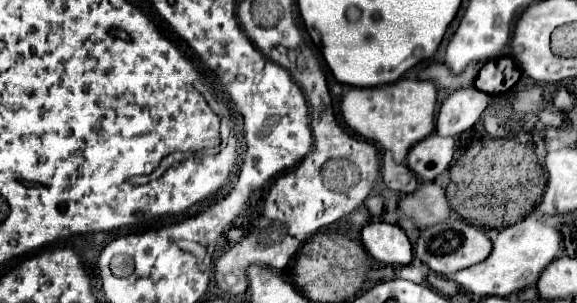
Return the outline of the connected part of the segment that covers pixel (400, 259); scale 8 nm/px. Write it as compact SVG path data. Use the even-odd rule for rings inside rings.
M373 222L361 228L361 244L383 264L405 266L413 260L413 248L407 234L393 224Z

